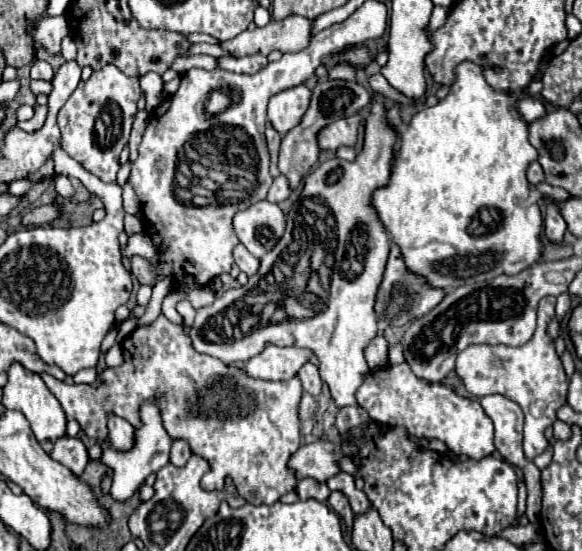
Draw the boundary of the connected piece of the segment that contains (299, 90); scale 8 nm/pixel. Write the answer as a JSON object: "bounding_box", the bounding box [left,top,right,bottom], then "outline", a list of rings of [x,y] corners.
{"bounding_box":[268,84,310,134],"outline":[[[304,84],[272,96],[268,104],[268,120],[272,128],[280,134],[286,134],[290,128],[300,124],[304,112],[308,110],[308,104],[310,90]]]}

